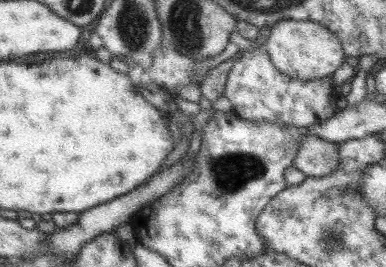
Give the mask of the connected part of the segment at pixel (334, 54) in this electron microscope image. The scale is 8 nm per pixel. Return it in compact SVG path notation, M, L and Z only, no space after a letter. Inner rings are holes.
M283 19L272 28L265 46L273 65L285 75L297 79L323 79L345 63L341 40L324 25L307 20Z

